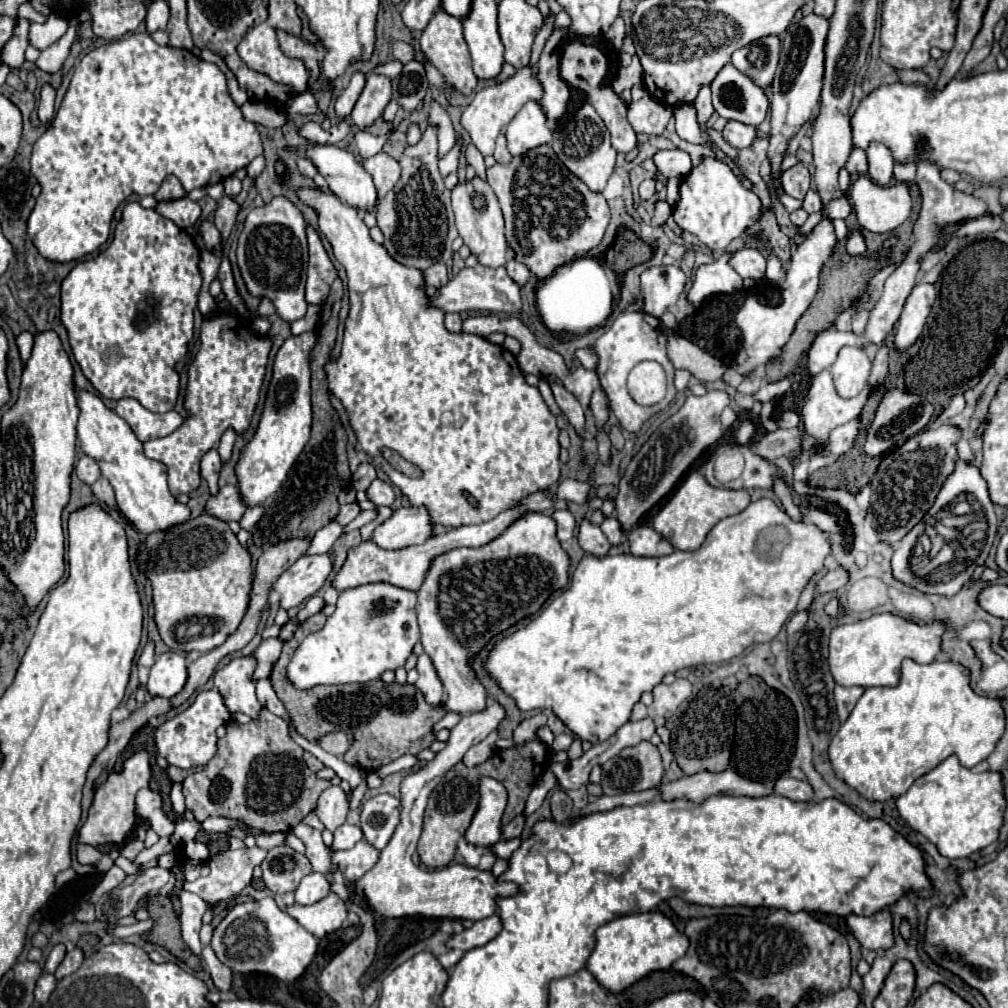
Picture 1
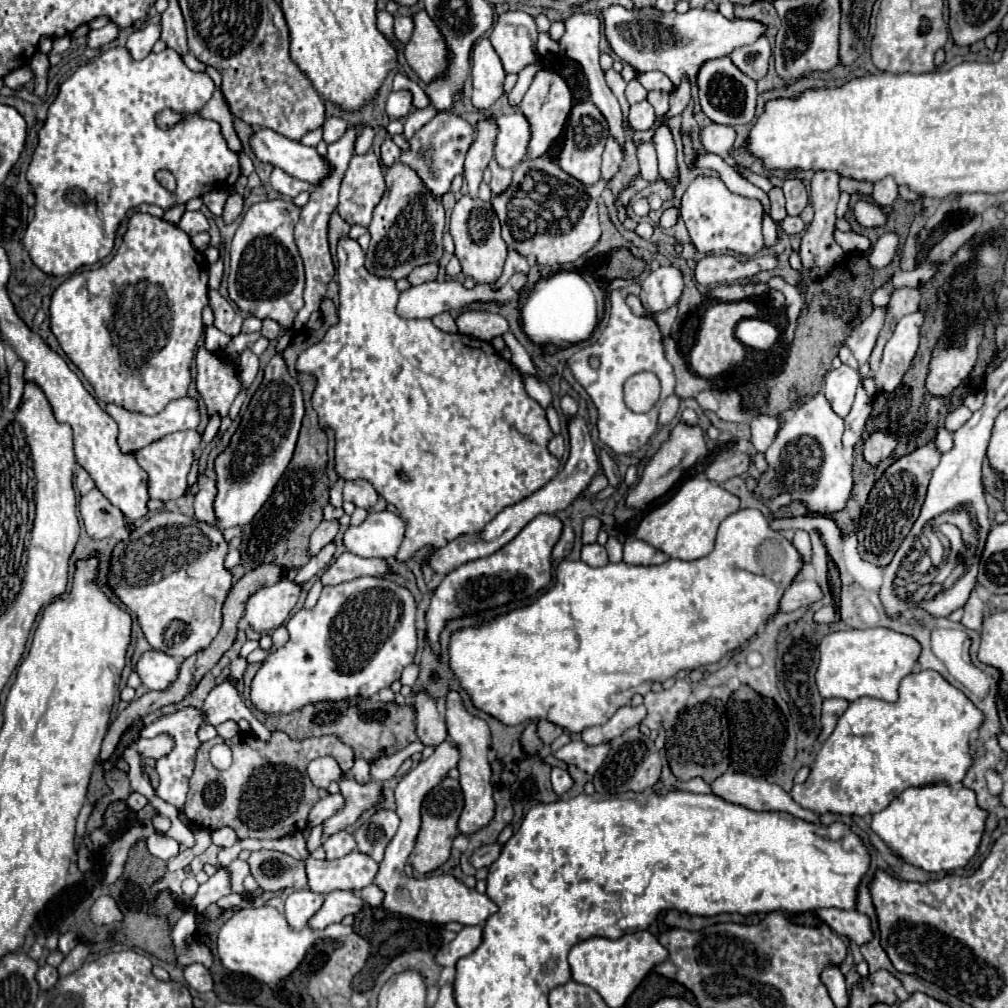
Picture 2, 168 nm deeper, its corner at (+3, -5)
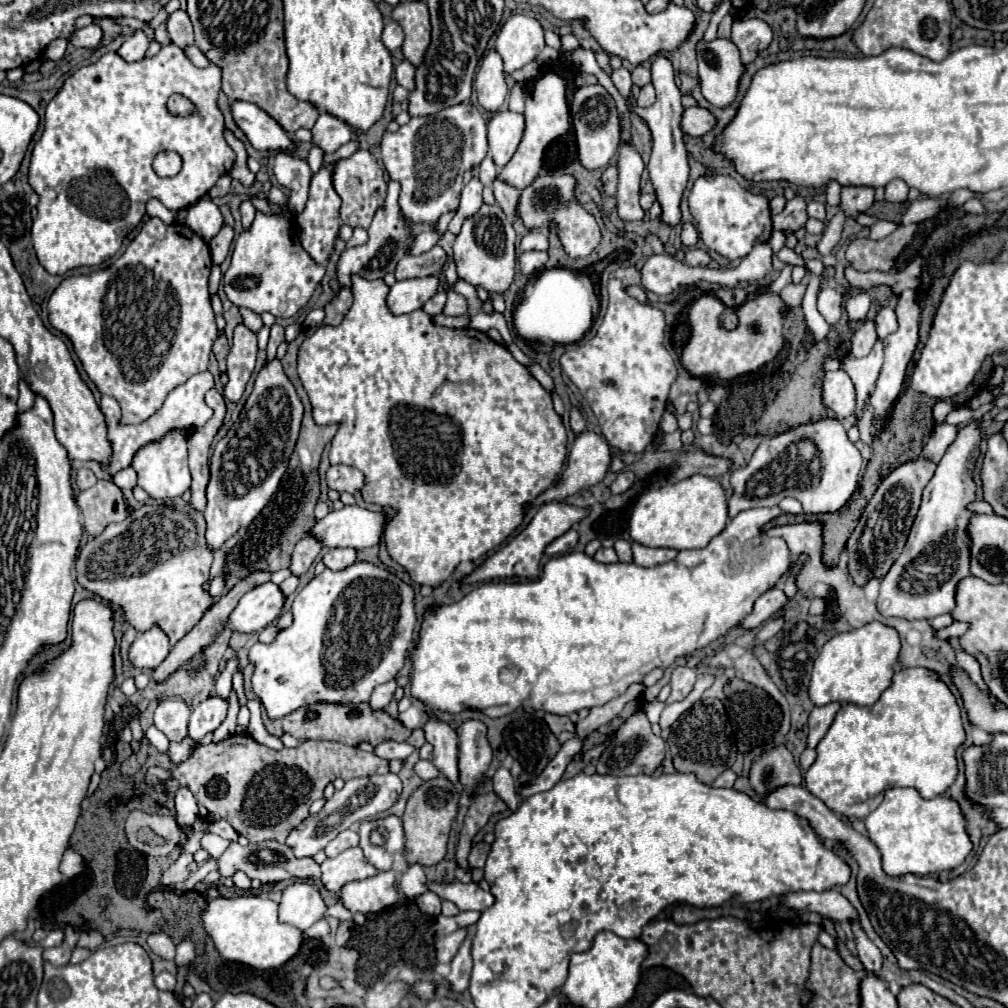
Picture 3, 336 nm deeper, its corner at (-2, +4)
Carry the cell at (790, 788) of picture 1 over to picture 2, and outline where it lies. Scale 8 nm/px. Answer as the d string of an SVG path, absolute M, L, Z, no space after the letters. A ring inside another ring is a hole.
M937 671L911 673L901 681L899 699L887 703L873 697L853 701L839 717L831 737L823 743L805 785L793 785L789 795L803 809L815 813L841 813L841 815L875 815L883 811L895 795L907 787L927 785L931 781L947 781L947 785L961 783L973 765L969 753L969 735L983 725L983 711L979 711L959 689L945 681Z

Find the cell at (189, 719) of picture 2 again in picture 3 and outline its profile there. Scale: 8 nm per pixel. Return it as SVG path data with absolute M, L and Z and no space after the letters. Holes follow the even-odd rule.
M180 788L176 792L176 822L180 828L192 826L198 820L198 806L196 800L192 796L192 792L188 792L188 788Z

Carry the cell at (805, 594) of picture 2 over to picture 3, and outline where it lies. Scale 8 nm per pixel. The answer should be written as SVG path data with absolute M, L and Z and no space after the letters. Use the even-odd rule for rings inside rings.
M770 588L768 592L764 592L756 602L754 602L754 610L738 624L744 630L752 630L764 624L764 620L772 618L782 606L786 604L786 596L780 588Z

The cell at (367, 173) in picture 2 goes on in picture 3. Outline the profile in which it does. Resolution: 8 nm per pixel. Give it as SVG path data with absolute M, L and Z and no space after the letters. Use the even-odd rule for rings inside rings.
M358 150L350 158L334 162L332 186L334 186L336 194L342 200L342 206L340 206L340 220L342 220L342 224L348 224L350 228L364 228L364 230L368 230L376 210L384 204L384 198L386 198L384 172L378 166L378 162L374 160L374 156L368 150Z

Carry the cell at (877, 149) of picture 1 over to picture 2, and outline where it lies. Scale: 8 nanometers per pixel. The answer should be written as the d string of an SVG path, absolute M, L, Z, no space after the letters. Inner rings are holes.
M885 177L885 179L879 179L877 183L875 183L875 189L873 189L873 199L875 199L875 203L877 205L881 205L881 207L887 207L887 205L891 205L895 199L897 199L897 183L891 179L891 177Z

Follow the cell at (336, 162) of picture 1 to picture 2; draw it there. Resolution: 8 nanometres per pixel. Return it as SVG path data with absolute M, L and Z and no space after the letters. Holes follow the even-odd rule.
M259 129L251 137L251 147L257 159L281 167L285 173L299 177L311 185L319 185L331 175L331 163L321 157L315 147L307 147L299 141L291 141L271 129Z

